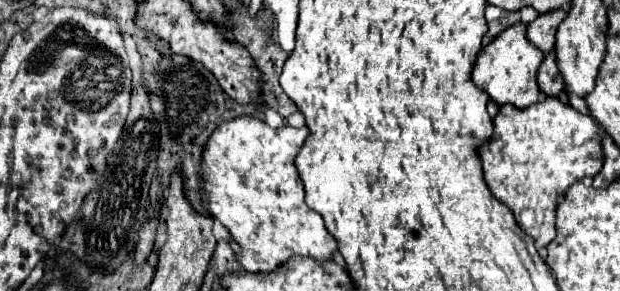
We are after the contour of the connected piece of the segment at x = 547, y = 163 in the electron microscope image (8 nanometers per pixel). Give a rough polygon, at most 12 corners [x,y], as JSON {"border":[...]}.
{"border":[[559,98],[503,104],[491,194],[537,248],[559,194],[599,174],[599,126]]}

